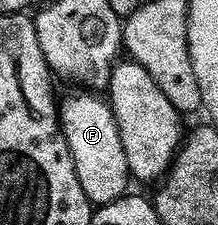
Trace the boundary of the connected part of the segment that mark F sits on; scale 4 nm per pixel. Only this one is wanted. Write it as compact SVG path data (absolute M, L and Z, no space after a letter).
M85 88L76 92L78 94L60 99L61 134L67 140L71 160L75 160L75 176L79 176L83 192L94 207L106 206L130 189L131 175L127 168L127 156L123 156L123 140L119 140L119 128L108 101L100 93Z

